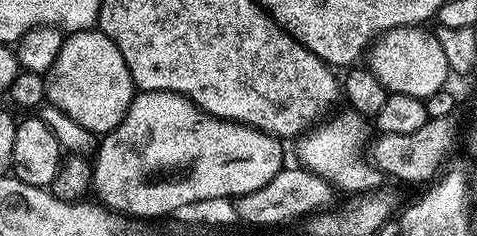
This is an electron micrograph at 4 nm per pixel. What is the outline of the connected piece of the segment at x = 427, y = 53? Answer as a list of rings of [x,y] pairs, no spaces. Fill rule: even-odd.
[[[424,26],[391,28],[372,40],[366,52],[366,67],[388,88],[389,93],[410,94],[419,100],[427,100],[430,94],[441,91],[450,77],[446,54],[438,46],[435,31]]]

